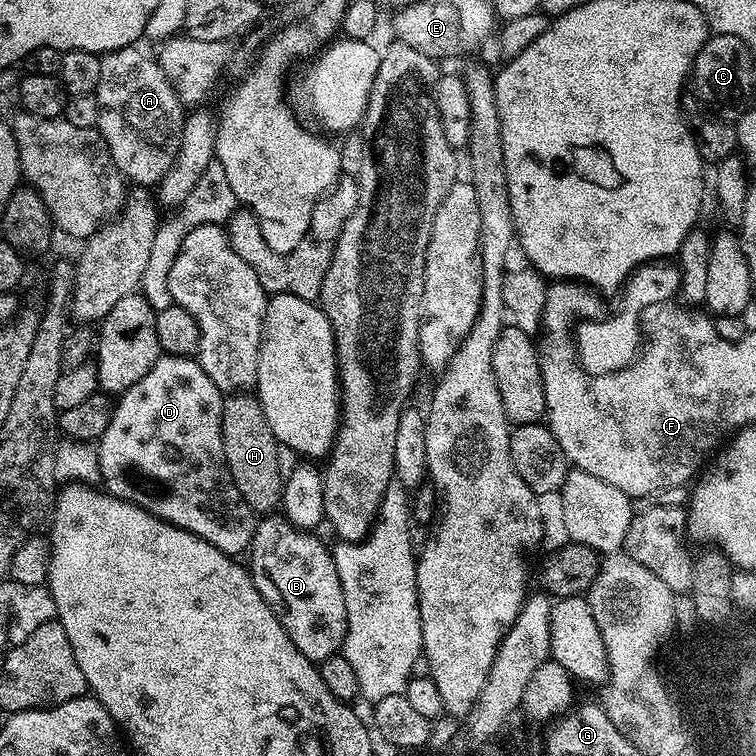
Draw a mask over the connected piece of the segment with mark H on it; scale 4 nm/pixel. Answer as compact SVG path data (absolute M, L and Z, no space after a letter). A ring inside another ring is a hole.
M232 394L225 399L222 442L234 486L238 486L238 494L242 494L253 513L275 513L280 508L286 473L278 462L278 448L281 445L274 438L274 430L270 430L270 422L266 422L266 414L255 395Z

